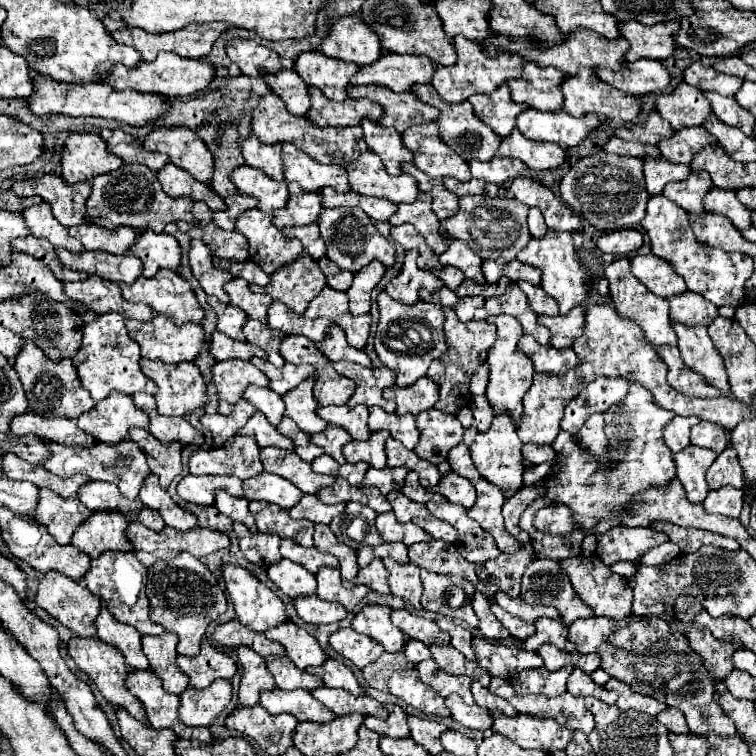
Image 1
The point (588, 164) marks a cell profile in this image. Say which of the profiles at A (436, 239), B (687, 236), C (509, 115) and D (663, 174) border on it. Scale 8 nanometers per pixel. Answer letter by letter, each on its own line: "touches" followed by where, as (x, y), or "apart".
A: apart
B: touches (646, 210)
C: apart
D: touches (644, 179)

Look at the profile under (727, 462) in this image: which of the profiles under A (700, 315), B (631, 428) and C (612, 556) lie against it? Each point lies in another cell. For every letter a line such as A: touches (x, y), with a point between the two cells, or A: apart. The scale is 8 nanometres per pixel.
A: apart
B: apart
C: apart

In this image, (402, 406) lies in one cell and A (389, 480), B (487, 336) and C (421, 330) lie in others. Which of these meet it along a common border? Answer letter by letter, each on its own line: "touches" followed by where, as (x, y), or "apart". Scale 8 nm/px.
A: apart
B: touches (438, 388)
C: touches (410, 383)

